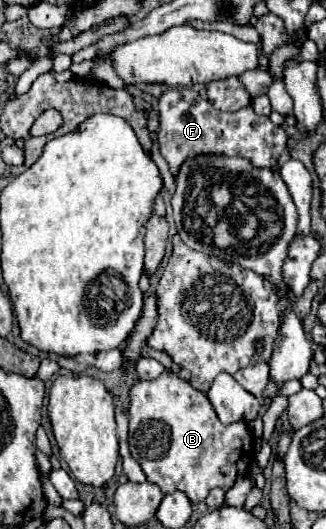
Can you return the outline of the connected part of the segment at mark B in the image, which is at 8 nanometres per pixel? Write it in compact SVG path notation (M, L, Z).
M165 371L153 381L137 381L129 391L129 451L131 457L141 465L149 483L161 487L161 491L173 493L183 491L193 503L205 501L209 489L221 487L229 489L239 475L247 475L253 459L253 435L245 421L223 425L211 407L207 395L197 391L189 381L183 381L173 371Z

